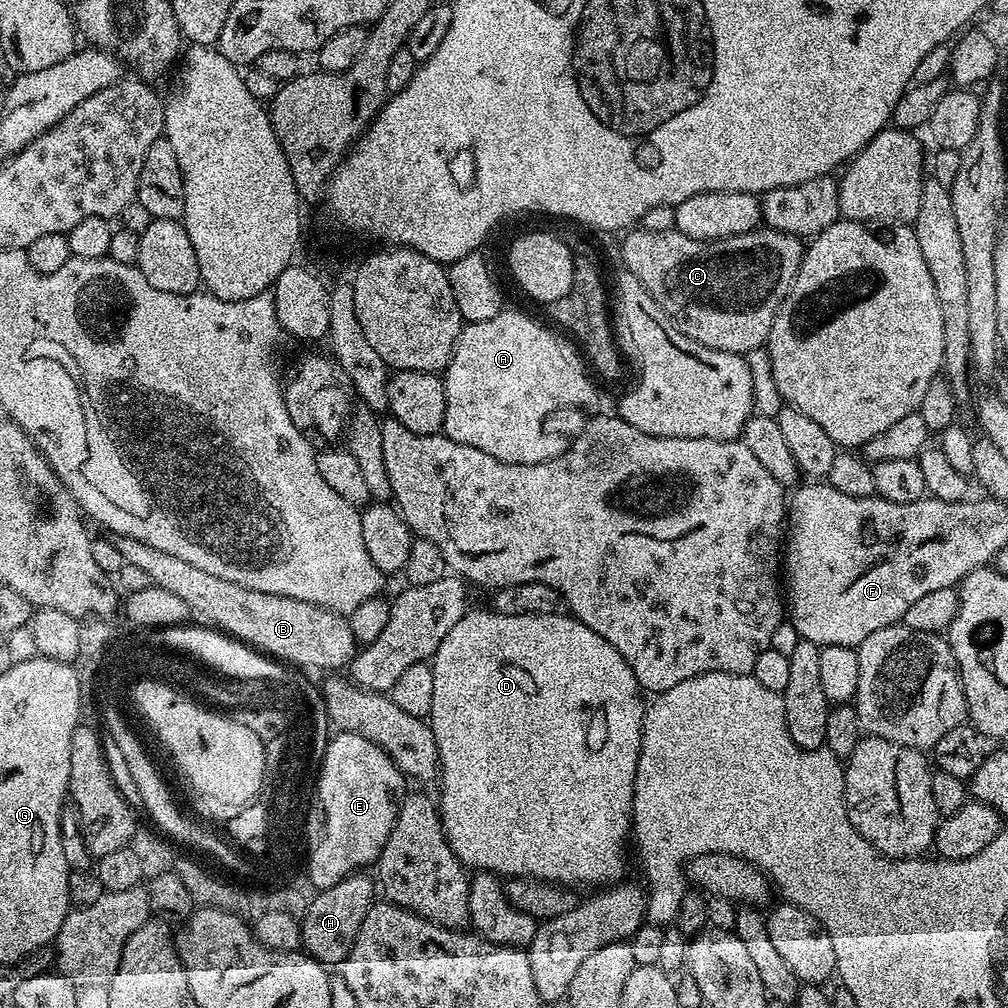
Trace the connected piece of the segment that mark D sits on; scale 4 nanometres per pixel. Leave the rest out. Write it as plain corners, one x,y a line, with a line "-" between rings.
472,610
460,619
458,626
454,626
450,634
446,634
430,663
434,674
434,706
430,723
438,761
440,821
449,846
465,869
491,872
497,877
504,876
503,878
533,876
536,880
549,880
552,884
565,886
612,886
623,881
624,836
626,840
626,834
632,831
634,778
638,770
646,711
646,700
643,700
645,697
640,683
634,678
634,670
630,670
626,658
622,658
622,654
618,654
618,650
614,650
614,646
610,646
610,642
606,642
602,634
594,634
590,626
571,614
507,616
491,610

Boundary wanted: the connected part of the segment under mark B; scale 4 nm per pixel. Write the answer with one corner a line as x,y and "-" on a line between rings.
116,536
114,541
124,563
138,566
147,574
153,586
170,590
170,594
182,598
189,610
195,615
197,612
204,619
201,621
227,635
235,636
257,652
289,665
297,664
292,666
300,670
340,670
343,664
344,667
351,665
352,658
358,651
348,621
339,612
302,602
298,598
286,598
282,594
262,594
258,590
226,582
226,578
214,578
214,574
206,574
206,570
198,570
198,566
190,566
190,562
182,562
182,558
174,558
174,554
166,554
164,550
158,550
129,536

